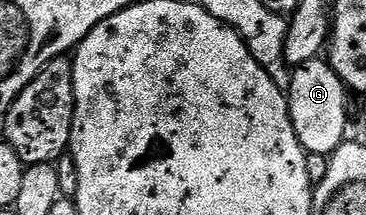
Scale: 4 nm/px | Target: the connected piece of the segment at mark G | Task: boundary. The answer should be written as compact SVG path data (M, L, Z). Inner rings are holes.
M316 59L309 63L301 63L300 65L294 66L290 76L291 84L285 90L287 106L291 112L293 131L297 131L297 139L301 143L301 147L307 150L308 153L316 153L317 155L330 155L334 153L348 136L347 97L349 97L349 90L347 86L334 73L331 64L328 64L323 59Z

